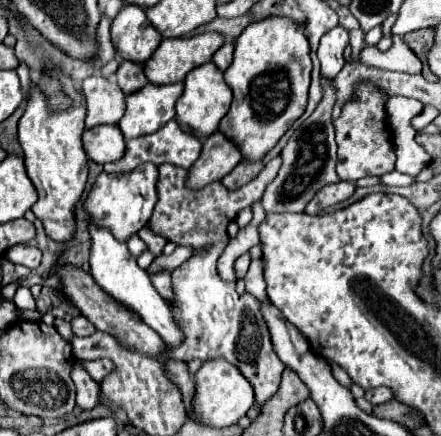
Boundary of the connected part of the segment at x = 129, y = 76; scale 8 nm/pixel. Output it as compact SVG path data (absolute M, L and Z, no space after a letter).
M132 61L120 63L120 67L116 71L116 79L118 79L118 85L124 95L136 93L138 89L142 89L148 83L148 79L144 77L144 71L142 71L142 63L132 63Z

